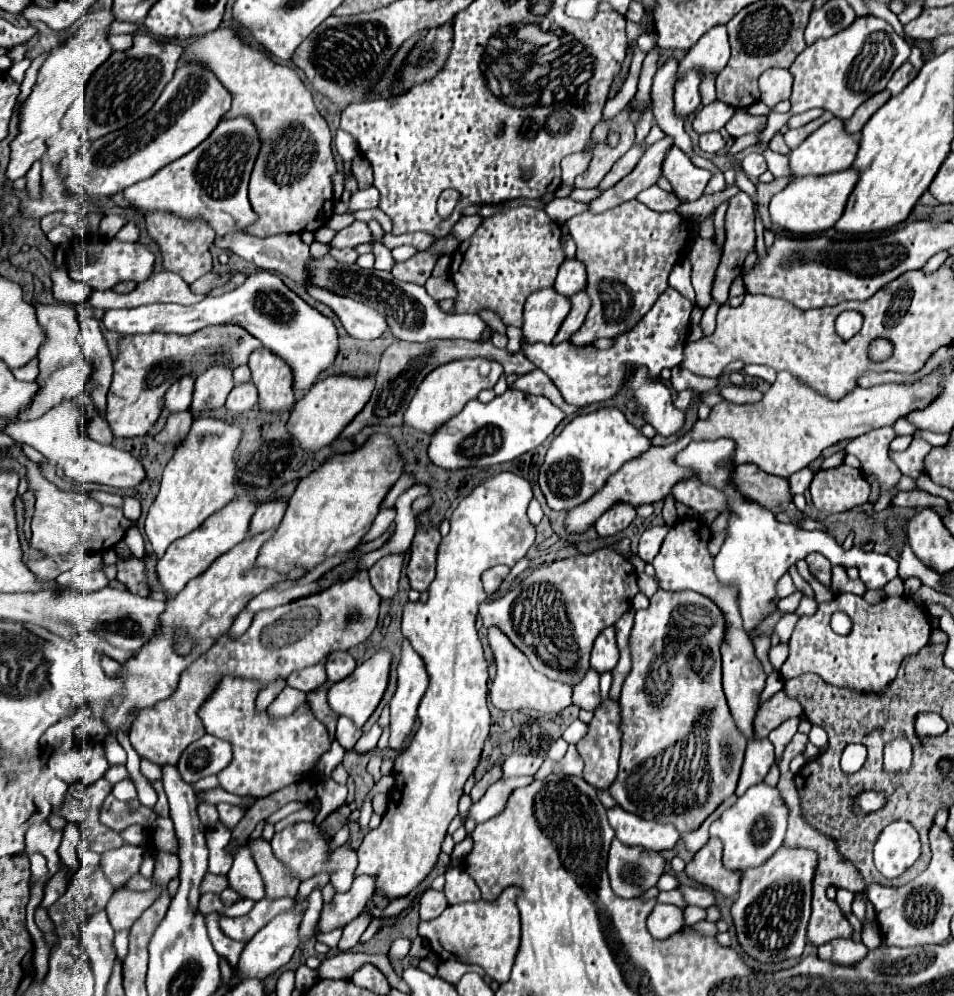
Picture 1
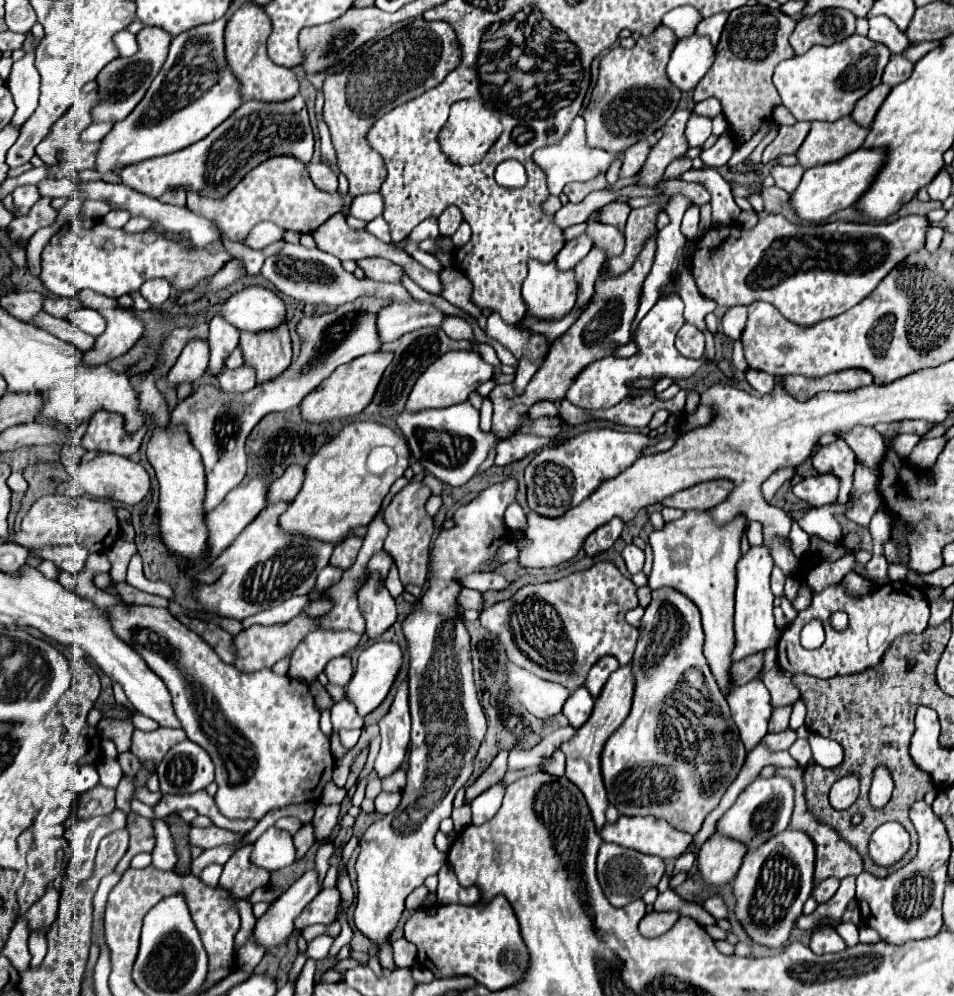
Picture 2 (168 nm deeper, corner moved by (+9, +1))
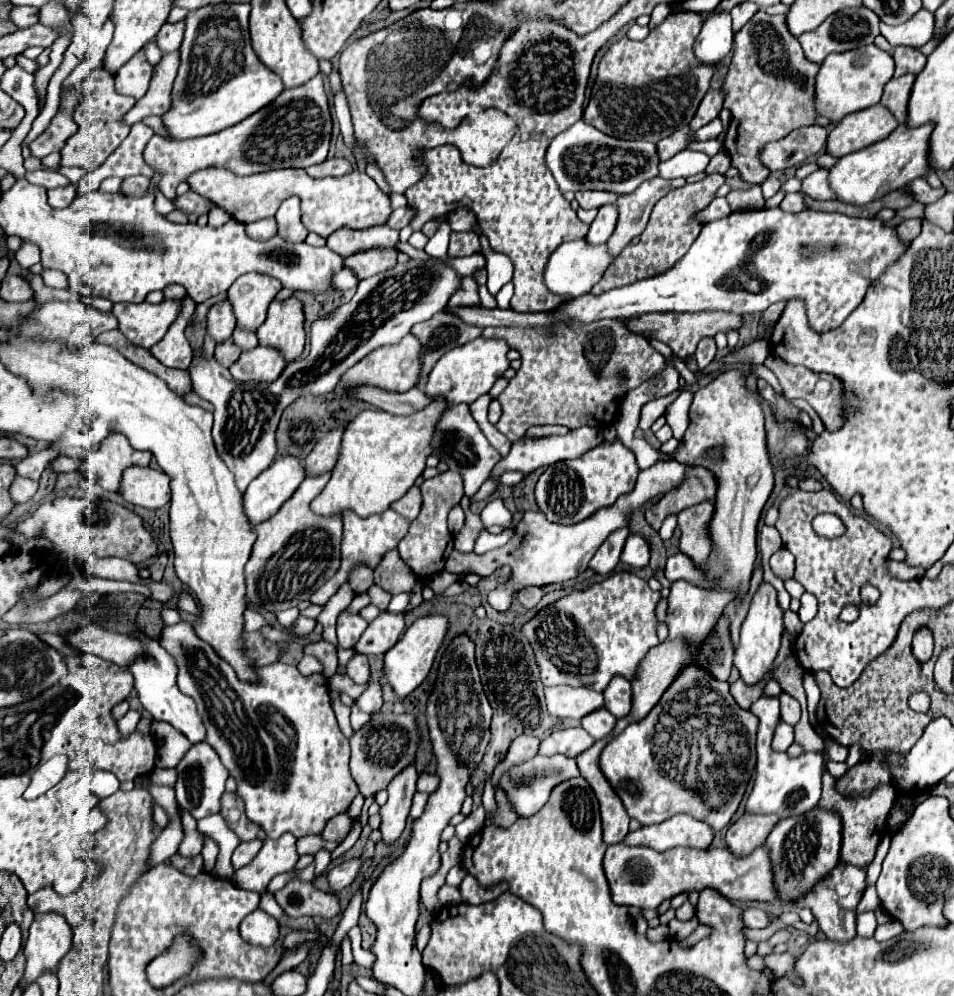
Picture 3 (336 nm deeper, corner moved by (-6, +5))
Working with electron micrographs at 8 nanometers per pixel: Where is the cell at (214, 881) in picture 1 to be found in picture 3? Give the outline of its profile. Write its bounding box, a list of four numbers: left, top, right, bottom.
[241,909,279,947]

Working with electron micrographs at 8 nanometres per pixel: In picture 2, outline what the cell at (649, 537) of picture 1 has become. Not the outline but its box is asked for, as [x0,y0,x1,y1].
[622,543,644,575]

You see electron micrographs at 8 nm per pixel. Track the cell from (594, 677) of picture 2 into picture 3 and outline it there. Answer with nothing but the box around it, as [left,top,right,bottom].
[603,677,631,717]

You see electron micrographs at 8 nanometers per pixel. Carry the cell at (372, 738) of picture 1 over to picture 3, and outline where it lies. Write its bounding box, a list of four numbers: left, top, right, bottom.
[351,705,371,731]

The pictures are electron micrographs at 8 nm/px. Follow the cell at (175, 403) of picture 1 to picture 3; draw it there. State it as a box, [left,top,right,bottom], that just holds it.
[207,301,235,345]

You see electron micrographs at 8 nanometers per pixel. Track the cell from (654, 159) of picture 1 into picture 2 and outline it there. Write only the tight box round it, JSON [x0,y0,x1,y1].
[638,109,692,185]

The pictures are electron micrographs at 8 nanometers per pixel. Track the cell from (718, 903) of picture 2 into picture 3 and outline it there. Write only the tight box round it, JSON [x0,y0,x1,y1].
[741,907,769,929]

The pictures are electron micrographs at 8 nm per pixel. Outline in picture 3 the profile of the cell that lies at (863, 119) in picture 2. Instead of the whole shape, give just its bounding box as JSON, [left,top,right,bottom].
[881,75,915,123]

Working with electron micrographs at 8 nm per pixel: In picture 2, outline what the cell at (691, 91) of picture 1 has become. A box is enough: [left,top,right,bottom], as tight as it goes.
[668,35,714,91]

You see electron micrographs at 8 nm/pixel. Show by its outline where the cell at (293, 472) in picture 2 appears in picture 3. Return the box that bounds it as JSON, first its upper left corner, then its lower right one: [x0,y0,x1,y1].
[305,427,343,475]

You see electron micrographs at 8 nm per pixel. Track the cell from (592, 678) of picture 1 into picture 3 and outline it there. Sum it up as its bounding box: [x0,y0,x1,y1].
[581,707,615,739]

